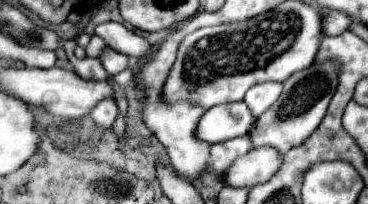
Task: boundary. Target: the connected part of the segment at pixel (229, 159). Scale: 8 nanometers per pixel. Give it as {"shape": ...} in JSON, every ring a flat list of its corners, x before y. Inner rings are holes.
{"shape":[[246,135,212,145,210,147,210,167,212,167,212,171,222,175,226,171,226,167,230,167,230,163,234,163,234,159,248,153,250,149,252,149,252,143]]}

